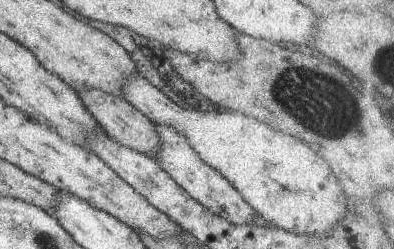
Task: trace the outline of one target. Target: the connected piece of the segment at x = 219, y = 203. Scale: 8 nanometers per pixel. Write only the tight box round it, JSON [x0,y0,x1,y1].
[155,125,261,224]

